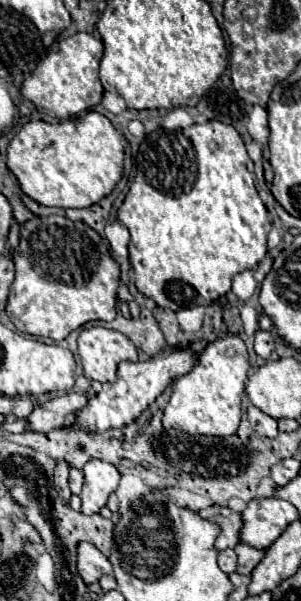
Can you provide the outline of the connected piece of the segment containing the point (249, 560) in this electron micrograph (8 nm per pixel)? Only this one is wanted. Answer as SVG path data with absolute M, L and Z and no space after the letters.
M239 542L235 546L235 552L239 556L239 564L237 564L237 572L239 574L251 574L253 568L261 562L261 558L265 554L263 550L257 550L257 548L253 548L249 544L243 544L243 542Z

